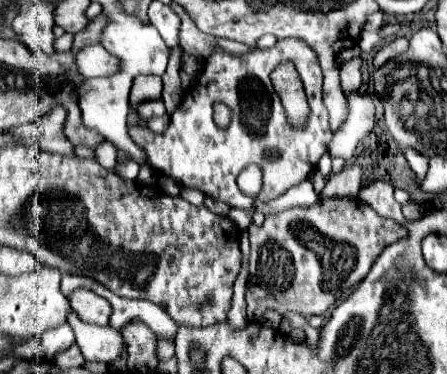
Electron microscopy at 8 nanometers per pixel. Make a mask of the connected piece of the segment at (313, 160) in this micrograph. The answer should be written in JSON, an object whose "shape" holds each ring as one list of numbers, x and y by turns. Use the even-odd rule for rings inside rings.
{"shape":[[298,38,278,40,278,44,270,50,252,50,238,56,216,50,204,62,204,68,194,86,186,90,186,98,172,114,170,126,164,134,154,134,146,126,132,126,128,132,130,138,146,150,148,162,156,172,162,172,166,176,170,174,182,186,198,188,232,208,254,206,254,198,246,196,238,188,236,178,248,164,256,164,264,172,264,186,258,198,262,202,270,202,284,194,290,186,306,180,332,140,328,112,322,104,322,68,318,62,318,54],[284,58,292,58,292,64,298,68,298,76,304,84,304,92,312,108,310,126,304,130,294,130,286,122,282,102,270,80,272,70,280,62,284,62],[214,102,224,102,232,108,234,120,230,128,222,130,214,124],[266,150,278,150,280,158,276,162,268,162,264,158]]}

